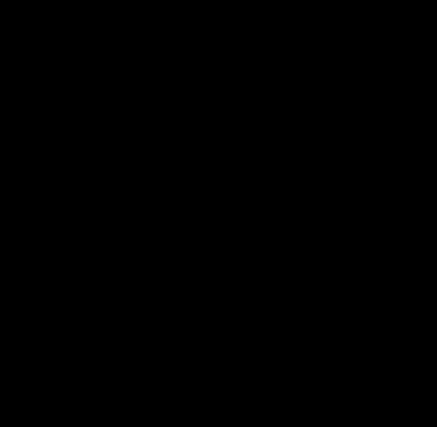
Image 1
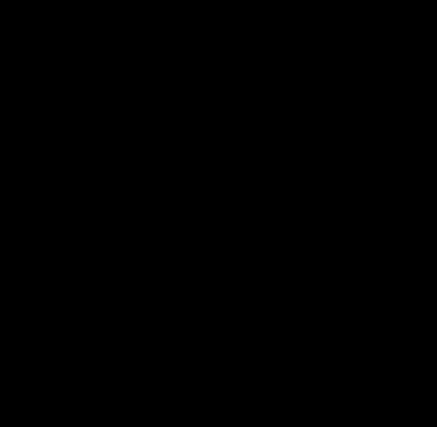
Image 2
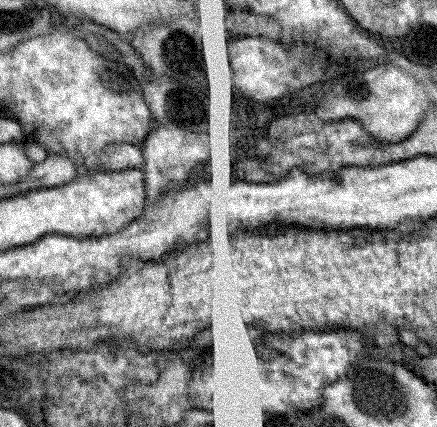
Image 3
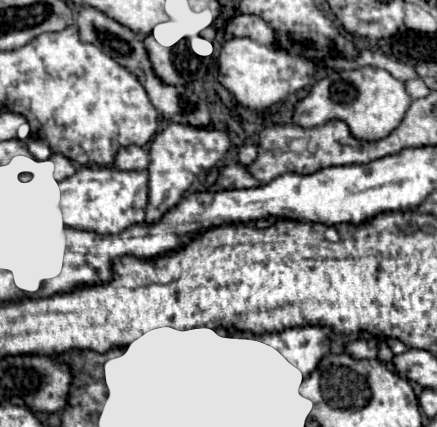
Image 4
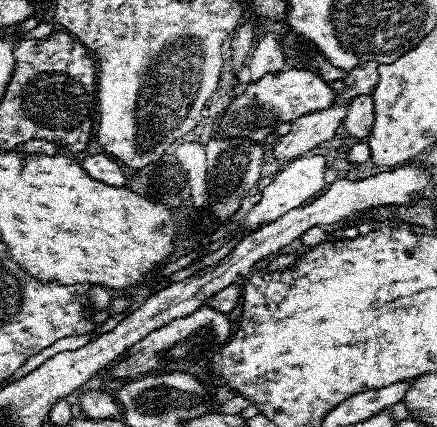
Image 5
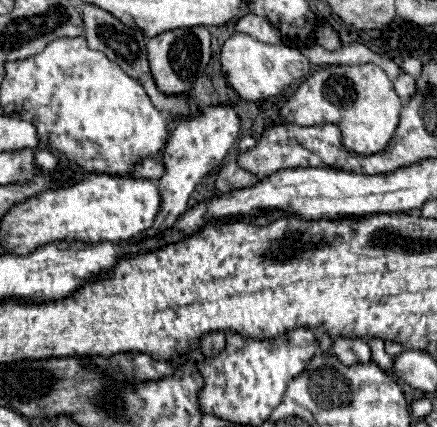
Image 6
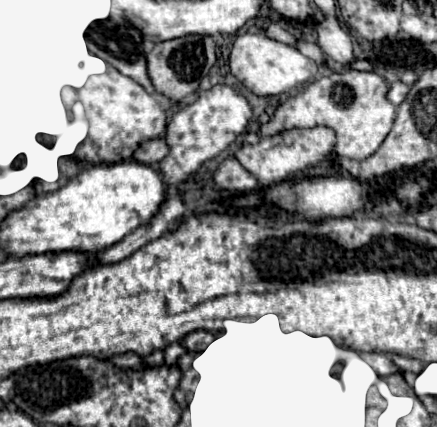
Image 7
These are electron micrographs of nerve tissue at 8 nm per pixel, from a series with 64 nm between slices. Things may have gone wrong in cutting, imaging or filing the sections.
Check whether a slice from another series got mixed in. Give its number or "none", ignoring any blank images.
5

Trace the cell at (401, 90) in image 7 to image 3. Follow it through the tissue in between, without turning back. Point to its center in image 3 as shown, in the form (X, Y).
(436, 93)

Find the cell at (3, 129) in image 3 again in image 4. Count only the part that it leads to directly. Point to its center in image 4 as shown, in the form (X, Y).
(0, 127)

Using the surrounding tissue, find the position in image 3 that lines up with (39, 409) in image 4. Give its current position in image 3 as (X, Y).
(22, 410)

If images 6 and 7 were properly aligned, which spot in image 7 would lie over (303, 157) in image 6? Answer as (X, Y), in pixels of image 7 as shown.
(306, 158)

